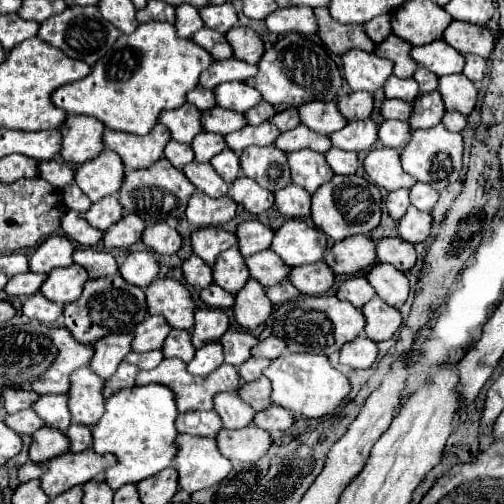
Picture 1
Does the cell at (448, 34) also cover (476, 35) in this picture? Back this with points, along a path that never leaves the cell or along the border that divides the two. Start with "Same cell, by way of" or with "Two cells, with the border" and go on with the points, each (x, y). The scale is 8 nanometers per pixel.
Same cell, by way of (462, 35)

